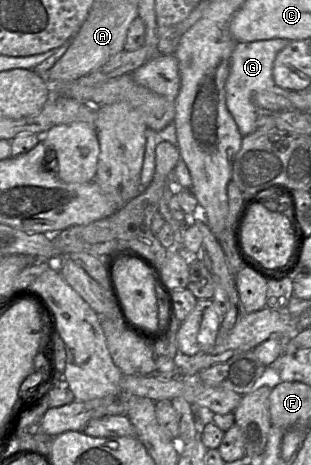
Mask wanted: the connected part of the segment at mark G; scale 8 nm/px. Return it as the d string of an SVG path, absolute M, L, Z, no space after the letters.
M269 39L235 44L230 62L230 72L226 81L226 105L235 120L241 135L254 132L261 111L255 105L253 96L275 86L273 63L277 54L290 43L287 39Z

